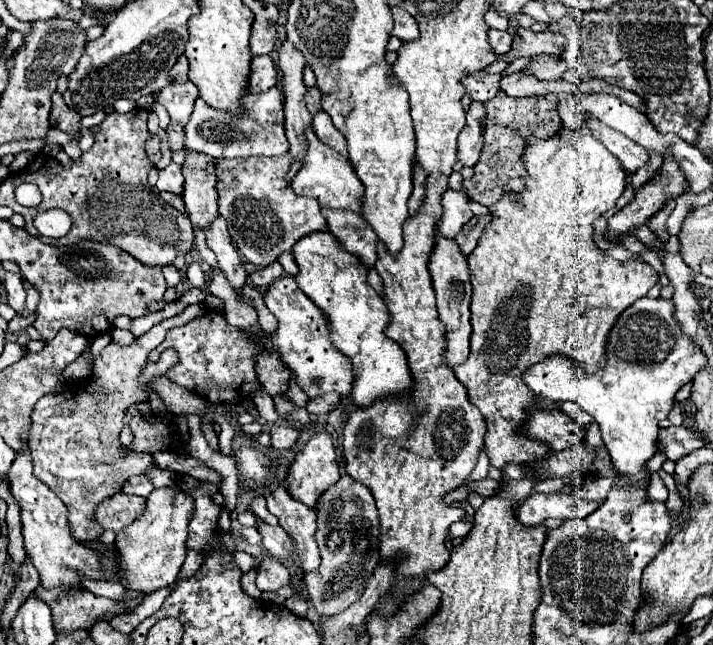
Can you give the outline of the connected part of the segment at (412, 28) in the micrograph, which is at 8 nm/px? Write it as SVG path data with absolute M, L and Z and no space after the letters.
M391 8L391 14L393 14L393 20L395 20L395 26L391 30L391 36L401 38L403 42L409 42L409 40L413 40L413 38L419 36L417 22L415 22L415 18L407 10Z

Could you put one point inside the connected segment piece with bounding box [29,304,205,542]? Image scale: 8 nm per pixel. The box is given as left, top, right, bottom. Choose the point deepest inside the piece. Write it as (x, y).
(74, 439)

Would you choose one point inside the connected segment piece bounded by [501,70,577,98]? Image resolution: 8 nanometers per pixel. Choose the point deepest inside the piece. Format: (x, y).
(519, 84)

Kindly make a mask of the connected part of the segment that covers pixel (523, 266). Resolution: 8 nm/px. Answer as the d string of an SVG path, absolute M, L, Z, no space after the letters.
M581 122L577 130L567 130L567 128L561 128L555 136L547 138L547 140L539 140L539 138L533 138L529 140L529 146L525 148L525 168L529 172L529 180L527 180L527 188L521 192L521 198L523 198L523 206L517 206L511 202L511 198L507 194L503 194L503 198L495 204L491 204L489 211L491 214L495 214L497 218L492 220L491 224L487 226L485 234L481 236L477 248L473 250L473 254L469 254L467 262L469 262L469 274L471 274L471 286L473 286L473 300L471 300L471 326L473 326L473 332L471 332L471 354L467 358L467 362L463 362L461 366L455 366L455 376L459 378L459 382L467 388L467 394L469 394L469 400L473 402L473 406L479 408L479 412L483 414L485 422L487 422L487 434L485 434L485 452L491 460L491 466L497 468L499 472L505 470L507 464L521 464L521 466L535 466L537 462L541 462L543 458L549 456L549 452L553 452L545 442L537 442L535 438L525 438L521 434L523 430L523 424L529 416L531 410L535 410L535 394L529 390L529 386L525 386L523 382L523 372L537 364L537 362L543 362L545 358L549 356L555 356L555 354L563 354L567 358L571 358L573 362L577 362L577 366L581 366L581 372L583 374L595 374L597 370L601 370L601 366L605 366L605 342L607 342L607 336L609 336L609 330L613 328L613 322L617 322L617 318L621 316L621 312L637 302L639 298L647 296L647 292L655 286L655 282L659 280L657 272L645 264L645 262L617 262L613 260L607 252L599 250L595 244L593 244L593 222L609 208L615 206L617 198L623 194L625 190L625 170L621 168L621 162L609 152L605 150L605 146L601 142L597 142L589 128Z

